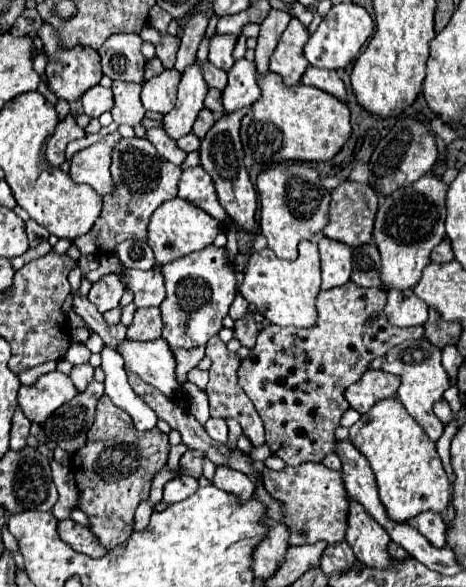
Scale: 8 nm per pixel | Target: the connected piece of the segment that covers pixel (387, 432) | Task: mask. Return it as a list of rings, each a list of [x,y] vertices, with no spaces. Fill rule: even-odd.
[[[397,399],[379,401],[369,413],[361,415],[349,433],[351,443],[367,457],[375,473],[379,499],[387,511],[387,519],[405,523],[423,511],[443,513],[447,509],[449,479],[443,471],[435,443],[427,439],[427,433],[411,415],[407,415]]]

